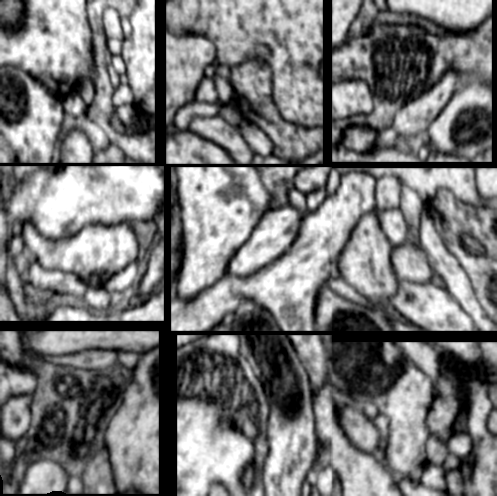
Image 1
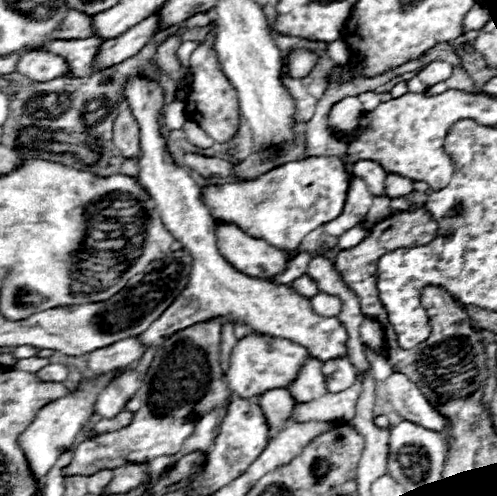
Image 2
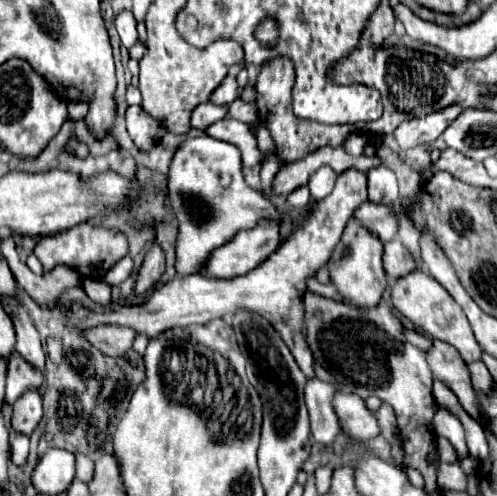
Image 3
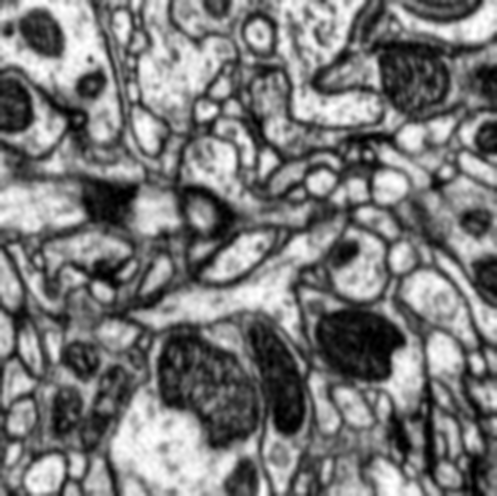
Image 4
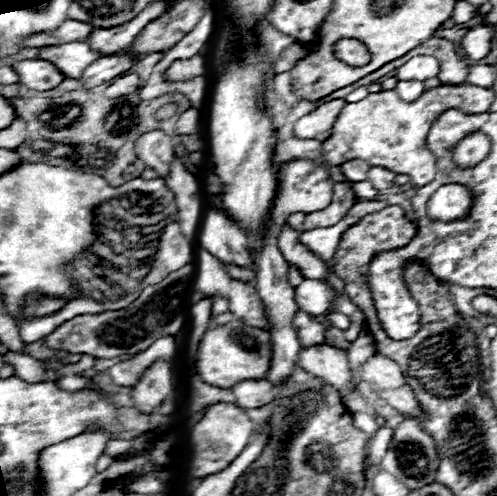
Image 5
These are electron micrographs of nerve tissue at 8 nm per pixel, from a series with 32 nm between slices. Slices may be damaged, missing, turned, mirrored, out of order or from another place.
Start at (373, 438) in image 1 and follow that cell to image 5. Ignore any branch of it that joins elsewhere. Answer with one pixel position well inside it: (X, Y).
(156, 385)

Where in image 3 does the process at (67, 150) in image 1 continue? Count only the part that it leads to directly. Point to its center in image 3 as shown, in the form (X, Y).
(77, 148)

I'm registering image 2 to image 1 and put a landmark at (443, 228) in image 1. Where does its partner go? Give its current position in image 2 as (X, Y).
(326, 445)

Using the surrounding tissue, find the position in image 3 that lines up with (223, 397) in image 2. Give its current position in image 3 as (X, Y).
(386, 314)

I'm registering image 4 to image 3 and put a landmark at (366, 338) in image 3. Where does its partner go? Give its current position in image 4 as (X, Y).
(367, 331)

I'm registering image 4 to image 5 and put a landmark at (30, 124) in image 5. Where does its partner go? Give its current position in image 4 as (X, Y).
(67, 440)

